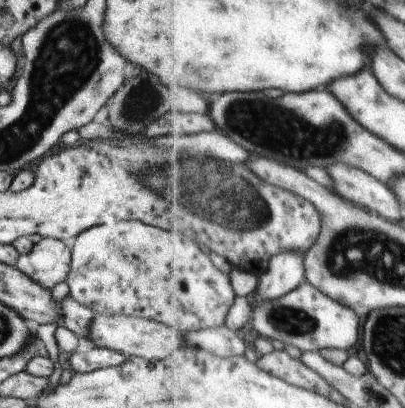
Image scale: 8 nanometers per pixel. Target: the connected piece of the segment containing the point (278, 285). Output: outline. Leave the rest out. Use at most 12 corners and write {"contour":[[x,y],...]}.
{"contour":[[281,252],[261,275],[255,304],[306,281],[306,253]]}

